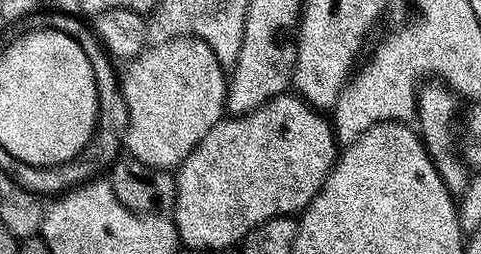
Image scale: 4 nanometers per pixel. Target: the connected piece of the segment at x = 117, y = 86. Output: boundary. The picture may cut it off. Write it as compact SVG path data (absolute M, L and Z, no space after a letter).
M105 63L102 68L101 66L94 67L94 84L95 97L98 98L96 131L82 151L74 159L67 160L65 163L50 165L33 164L33 168L36 171L43 172L43 180L46 180L49 186L64 184L64 189L70 190L78 187L80 184L88 183L102 175L107 169L110 169L120 155L128 124L128 106L125 102L118 73L116 72L115 74L111 63Z

